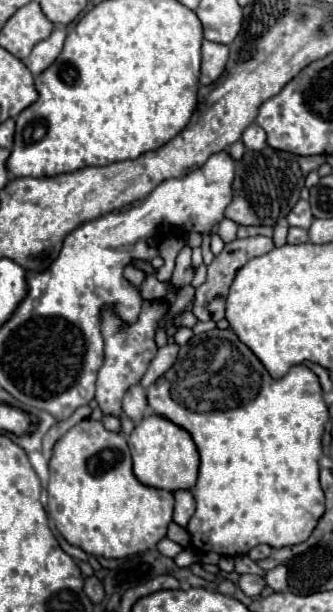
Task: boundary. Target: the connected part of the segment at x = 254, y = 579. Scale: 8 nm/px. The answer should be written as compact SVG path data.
M243 574L239 578L239 586L247 596L259 596L265 588L265 580L261 576L255 576L255 574Z

